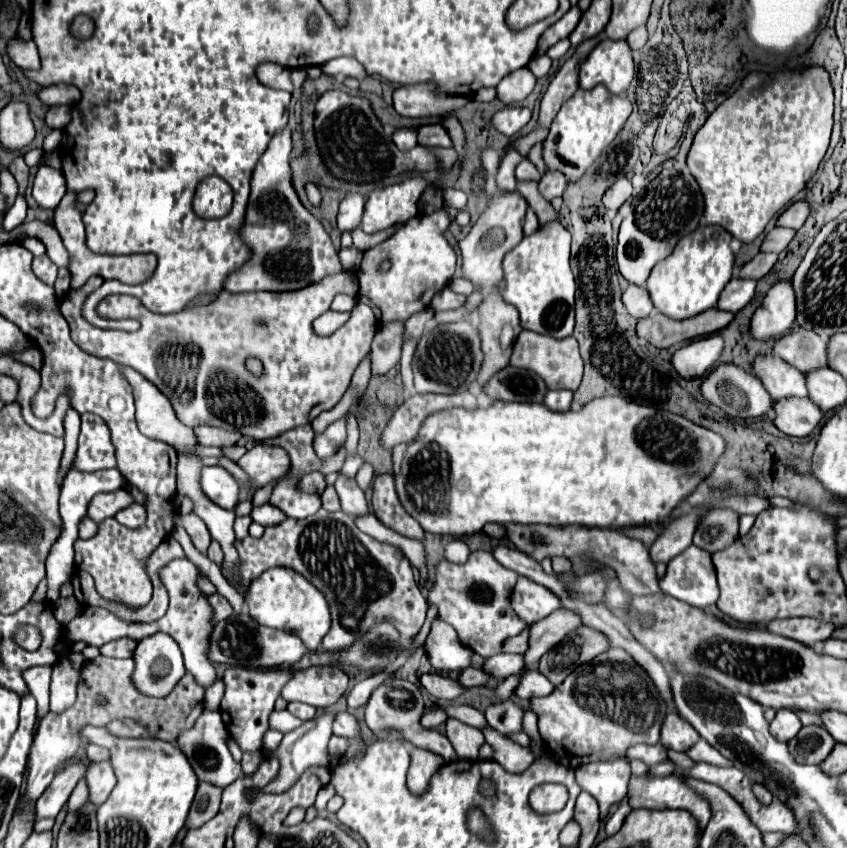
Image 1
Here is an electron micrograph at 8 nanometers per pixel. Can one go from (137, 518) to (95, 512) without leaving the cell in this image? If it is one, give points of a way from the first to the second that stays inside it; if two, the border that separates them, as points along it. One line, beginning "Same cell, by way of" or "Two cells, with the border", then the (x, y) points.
Two cells, with the border (115, 518), (116, 514), (120, 512), (120, 510), (123, 510), (124, 508), (129, 508), (132, 504), (135, 503)

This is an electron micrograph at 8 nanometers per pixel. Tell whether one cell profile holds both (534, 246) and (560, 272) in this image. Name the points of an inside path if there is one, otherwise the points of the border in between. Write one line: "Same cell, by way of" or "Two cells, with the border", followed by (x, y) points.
Same cell, by way of (543, 259)

